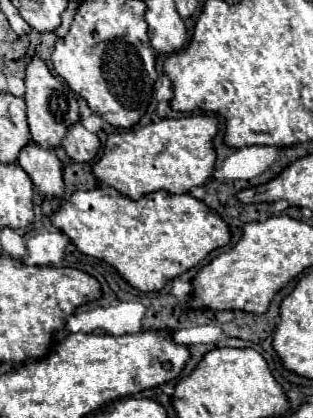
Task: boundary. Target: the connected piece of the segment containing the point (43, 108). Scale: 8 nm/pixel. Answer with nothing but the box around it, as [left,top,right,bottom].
[25,58,79,150]

